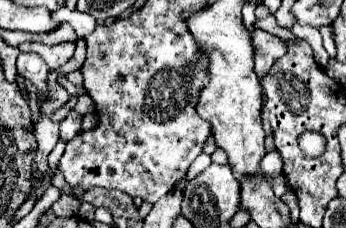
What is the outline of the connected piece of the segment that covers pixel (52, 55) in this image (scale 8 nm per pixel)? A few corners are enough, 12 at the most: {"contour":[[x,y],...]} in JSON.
{"contour":[[23,43],[21,51],[39,53],[51,71],[65,65],[75,43]]}

